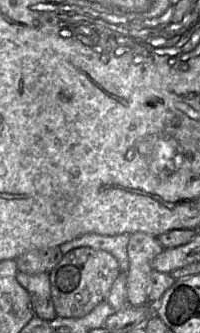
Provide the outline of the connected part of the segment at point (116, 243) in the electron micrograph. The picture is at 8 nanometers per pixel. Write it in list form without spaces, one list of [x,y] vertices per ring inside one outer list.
[[[90,233],[64,243],[59,247],[64,255],[80,247],[90,247],[107,251],[117,259],[120,271],[127,272],[129,269],[129,258],[127,253],[129,240],[130,234],[106,236]]]

